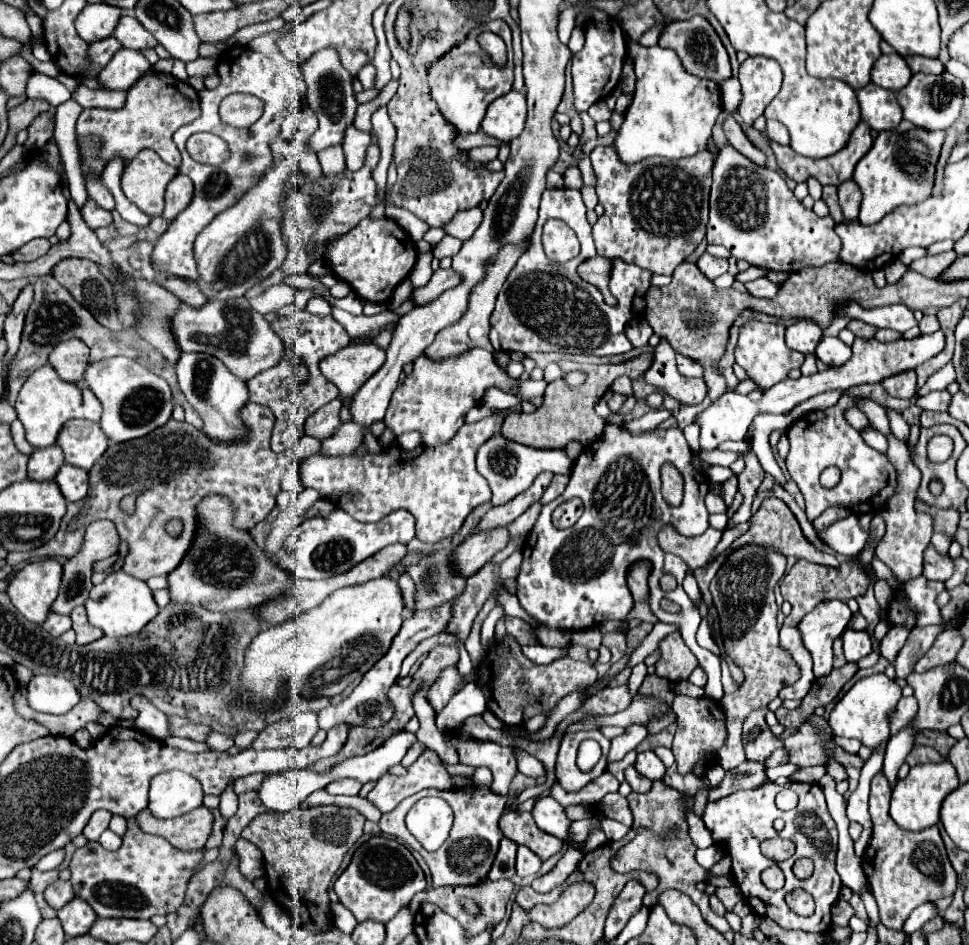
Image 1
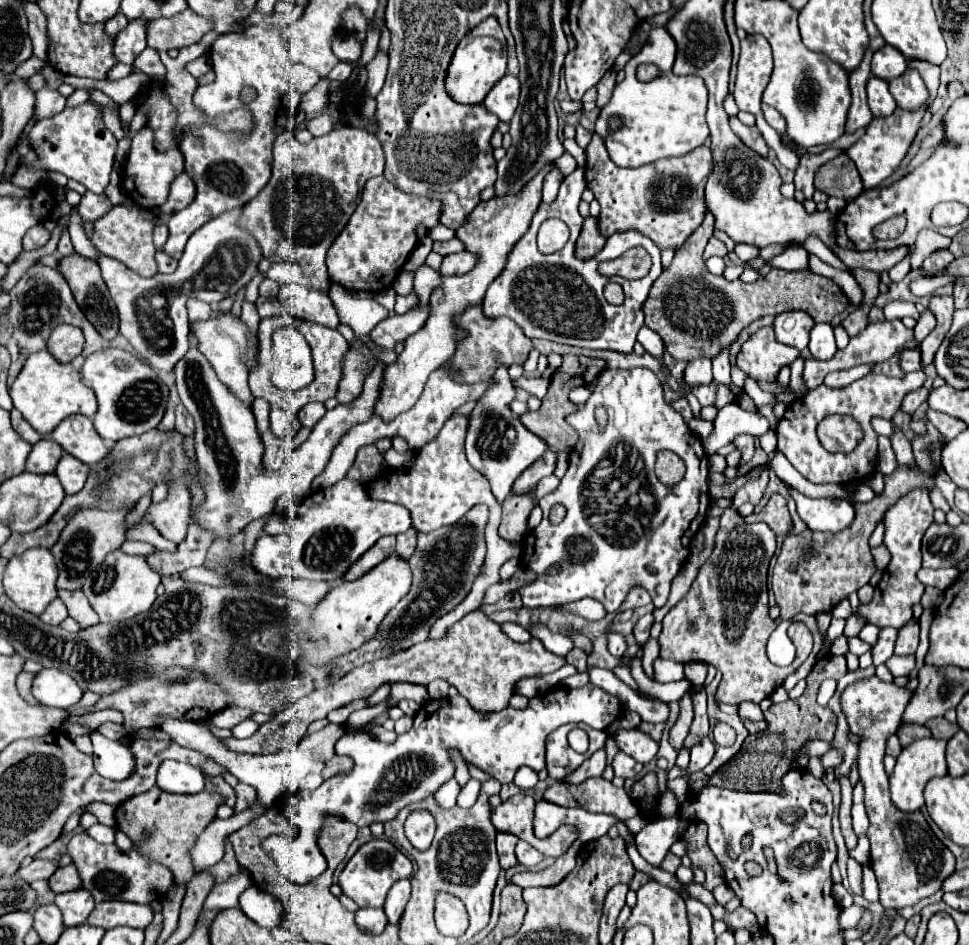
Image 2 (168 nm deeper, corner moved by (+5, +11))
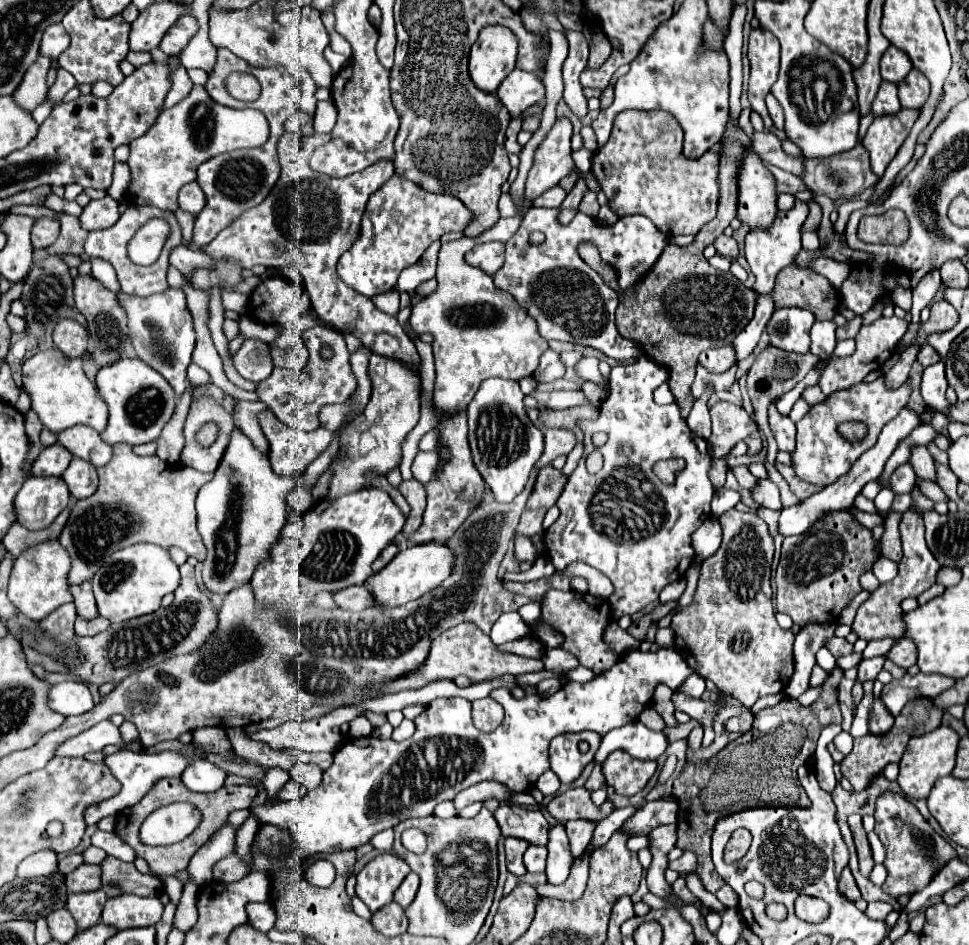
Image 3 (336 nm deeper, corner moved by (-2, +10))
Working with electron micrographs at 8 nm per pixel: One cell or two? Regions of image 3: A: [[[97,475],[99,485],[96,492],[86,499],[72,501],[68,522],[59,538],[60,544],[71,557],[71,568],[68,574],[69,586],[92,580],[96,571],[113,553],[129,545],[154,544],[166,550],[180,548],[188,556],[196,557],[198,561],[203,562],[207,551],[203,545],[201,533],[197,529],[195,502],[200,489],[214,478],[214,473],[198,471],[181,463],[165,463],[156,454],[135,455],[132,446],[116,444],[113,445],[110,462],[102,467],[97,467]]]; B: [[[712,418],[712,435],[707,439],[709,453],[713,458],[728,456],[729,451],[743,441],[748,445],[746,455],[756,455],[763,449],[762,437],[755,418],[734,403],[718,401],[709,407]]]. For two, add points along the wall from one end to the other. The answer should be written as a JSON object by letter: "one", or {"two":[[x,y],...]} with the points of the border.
{"A":"one","B":"one"}

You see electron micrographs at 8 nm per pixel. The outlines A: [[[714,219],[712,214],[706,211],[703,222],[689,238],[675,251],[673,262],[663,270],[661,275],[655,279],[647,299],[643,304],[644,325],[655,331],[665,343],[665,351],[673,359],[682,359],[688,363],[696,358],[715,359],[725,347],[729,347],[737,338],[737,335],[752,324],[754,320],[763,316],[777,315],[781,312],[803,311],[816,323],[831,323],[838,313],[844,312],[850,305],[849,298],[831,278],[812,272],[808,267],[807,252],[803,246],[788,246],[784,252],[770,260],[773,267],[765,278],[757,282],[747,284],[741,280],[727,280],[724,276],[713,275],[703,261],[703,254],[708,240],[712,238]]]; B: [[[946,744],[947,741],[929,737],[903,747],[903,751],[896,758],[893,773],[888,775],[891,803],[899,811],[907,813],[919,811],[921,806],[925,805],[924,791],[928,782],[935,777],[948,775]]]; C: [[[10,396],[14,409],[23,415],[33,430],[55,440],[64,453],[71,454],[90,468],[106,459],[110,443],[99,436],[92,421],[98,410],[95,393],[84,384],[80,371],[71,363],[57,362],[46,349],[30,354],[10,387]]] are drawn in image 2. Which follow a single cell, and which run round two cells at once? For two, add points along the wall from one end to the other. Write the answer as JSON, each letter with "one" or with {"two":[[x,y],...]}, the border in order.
{"A":{"two":[[807,267],[798,270],[773,268]]},"B":"one","C":{"two":[[92,418],[80,413],[71,413],[50,432],[50,436]]}}

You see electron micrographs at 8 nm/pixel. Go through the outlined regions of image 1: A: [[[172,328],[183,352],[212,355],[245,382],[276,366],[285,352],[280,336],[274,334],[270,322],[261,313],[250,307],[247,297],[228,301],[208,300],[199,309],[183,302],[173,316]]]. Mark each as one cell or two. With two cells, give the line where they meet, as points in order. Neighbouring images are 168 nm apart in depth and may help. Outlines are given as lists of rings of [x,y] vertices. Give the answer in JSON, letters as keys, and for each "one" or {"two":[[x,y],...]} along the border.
{"A":"one"}

